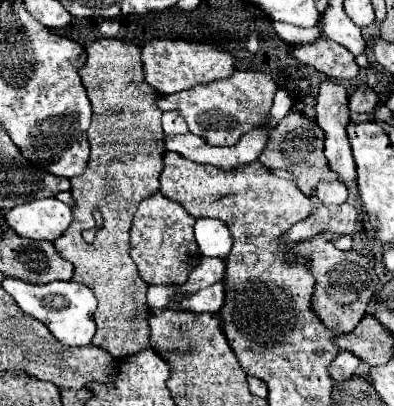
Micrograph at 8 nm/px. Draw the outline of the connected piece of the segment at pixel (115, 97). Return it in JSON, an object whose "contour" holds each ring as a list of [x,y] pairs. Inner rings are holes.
{"contour":[[[98,39],[88,49],[88,61],[80,69],[82,85],[92,103],[92,125],[88,129],[90,159],[82,175],[70,179],[76,207],[72,207],[70,227],[54,241],[56,251],[74,265],[72,281],[92,289],[98,299],[94,313],[96,335],[92,345],[122,359],[148,343],[146,289],[138,275],[138,267],[130,257],[130,225],[138,203],[158,191],[158,175],[162,171],[162,111],[154,105],[158,93],[146,87],[142,79],[140,47],[118,39]],[[100,207],[104,225],[96,229],[92,209]],[[94,229],[94,241],[86,243],[82,233]]]}

